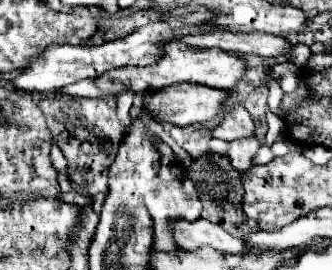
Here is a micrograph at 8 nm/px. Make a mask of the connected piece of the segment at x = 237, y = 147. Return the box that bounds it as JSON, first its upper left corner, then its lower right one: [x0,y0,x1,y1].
[228,139,260,173]

